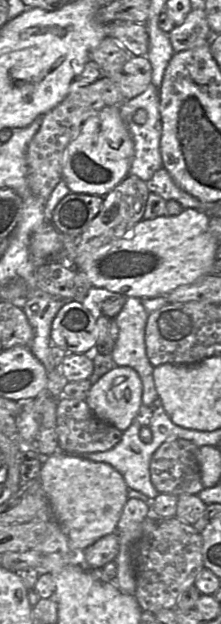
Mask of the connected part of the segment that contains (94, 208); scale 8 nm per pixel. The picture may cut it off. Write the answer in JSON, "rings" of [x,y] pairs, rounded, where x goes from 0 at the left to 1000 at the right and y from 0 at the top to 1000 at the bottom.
{"rings":[[[317,308],[285,316],[226,345],[262,370],[312,380],[353,380],[452,338],[466,316]]]}

